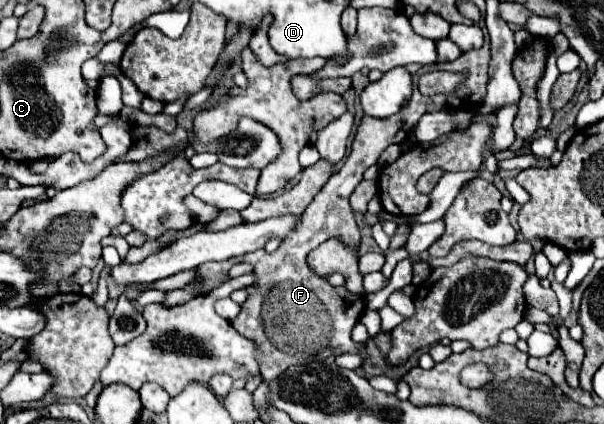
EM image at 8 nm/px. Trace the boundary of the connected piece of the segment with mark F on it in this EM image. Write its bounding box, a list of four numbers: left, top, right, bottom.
[166,36,490,380]

